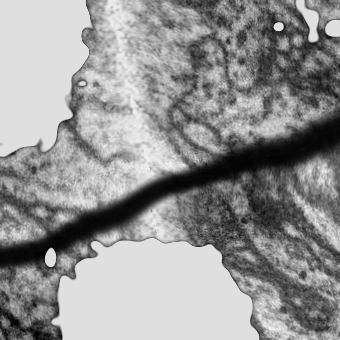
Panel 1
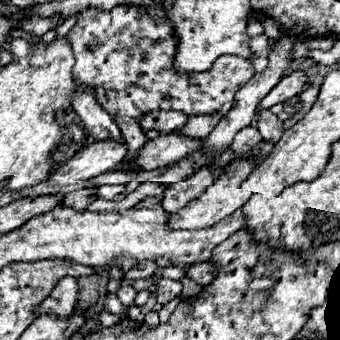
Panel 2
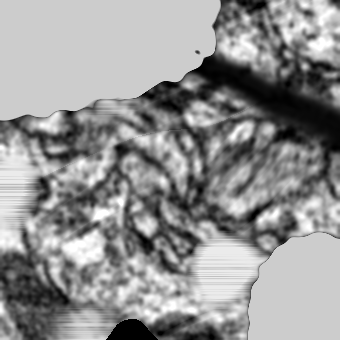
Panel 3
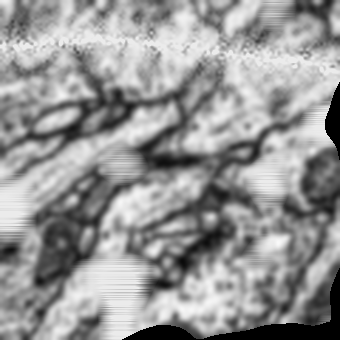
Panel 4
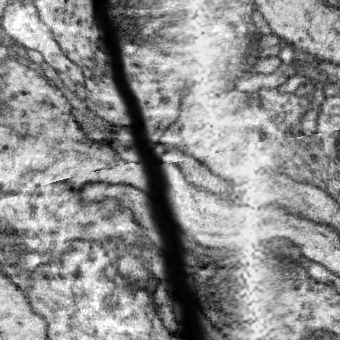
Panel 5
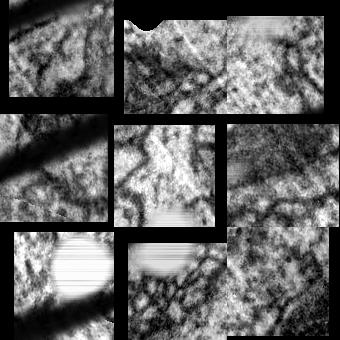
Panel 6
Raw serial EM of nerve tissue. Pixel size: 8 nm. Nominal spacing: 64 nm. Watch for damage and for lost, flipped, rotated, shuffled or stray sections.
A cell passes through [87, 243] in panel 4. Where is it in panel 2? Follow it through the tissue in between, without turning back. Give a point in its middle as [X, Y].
[63, 300]

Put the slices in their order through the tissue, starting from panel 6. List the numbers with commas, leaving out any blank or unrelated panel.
6, 2, 3, 4, 5, 1

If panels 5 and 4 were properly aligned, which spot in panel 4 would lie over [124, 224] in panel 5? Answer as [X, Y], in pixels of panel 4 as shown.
[215, 196]

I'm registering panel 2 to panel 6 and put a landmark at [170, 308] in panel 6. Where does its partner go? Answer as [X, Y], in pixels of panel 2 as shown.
[148, 314]

